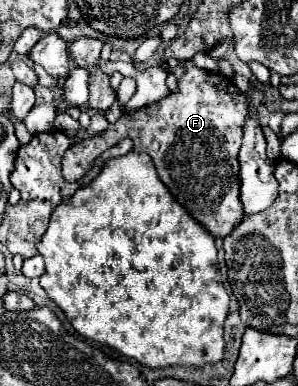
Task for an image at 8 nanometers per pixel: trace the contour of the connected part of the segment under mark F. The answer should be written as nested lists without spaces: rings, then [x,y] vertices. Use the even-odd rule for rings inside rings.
[[[191,61],[185,63],[185,71],[177,83],[177,93],[139,111],[125,111],[119,121],[109,125],[99,137],[85,139],[67,149],[63,155],[63,177],[65,181],[81,179],[103,151],[129,137],[133,151],[143,151],[153,159],[159,179],[167,185],[177,203],[213,237],[225,237],[243,219],[237,153],[247,121],[247,97],[235,87],[233,79],[199,69]]]

